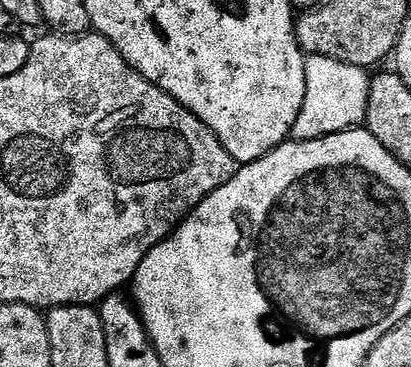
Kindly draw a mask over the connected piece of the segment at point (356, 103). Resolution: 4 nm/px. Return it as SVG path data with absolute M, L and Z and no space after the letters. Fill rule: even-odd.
M311 55L305 61L307 93L303 97L303 109L293 126L292 138L296 142L322 139L340 131L360 128L365 121L369 100L369 80L366 68L347 65L331 57Z

